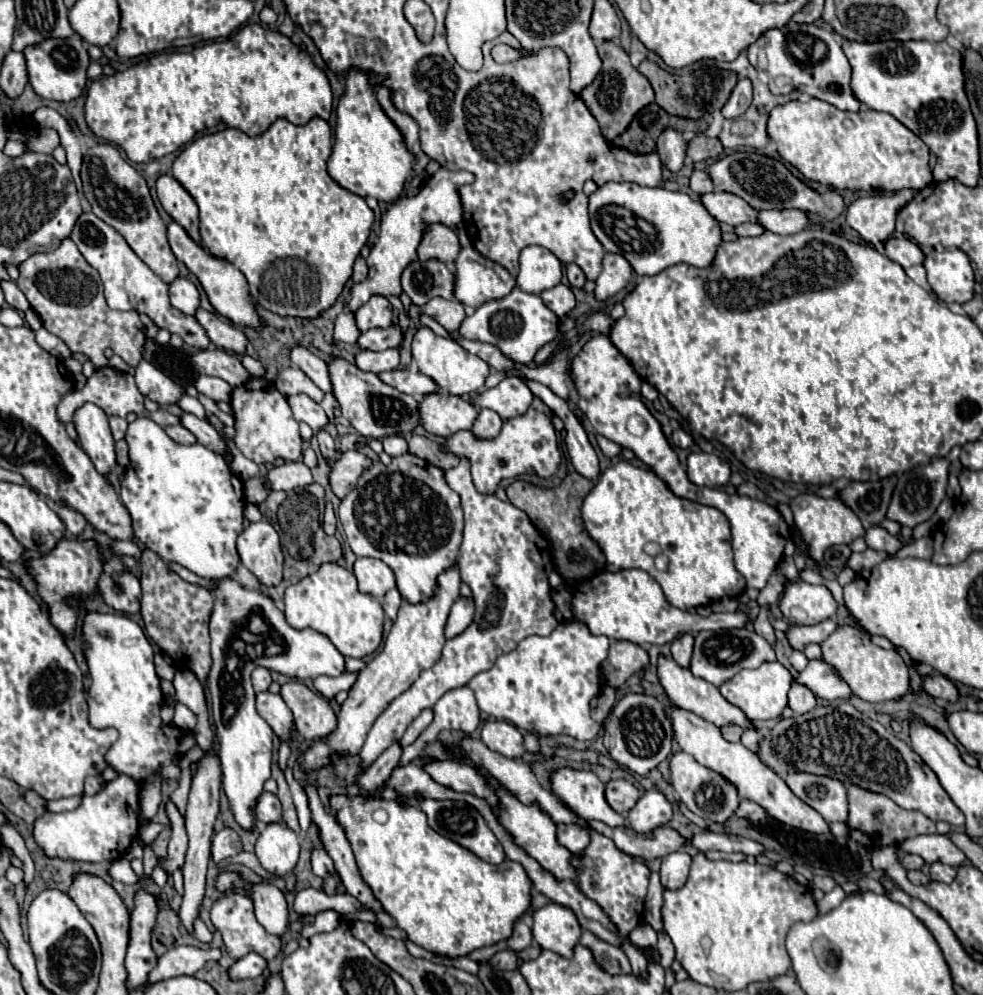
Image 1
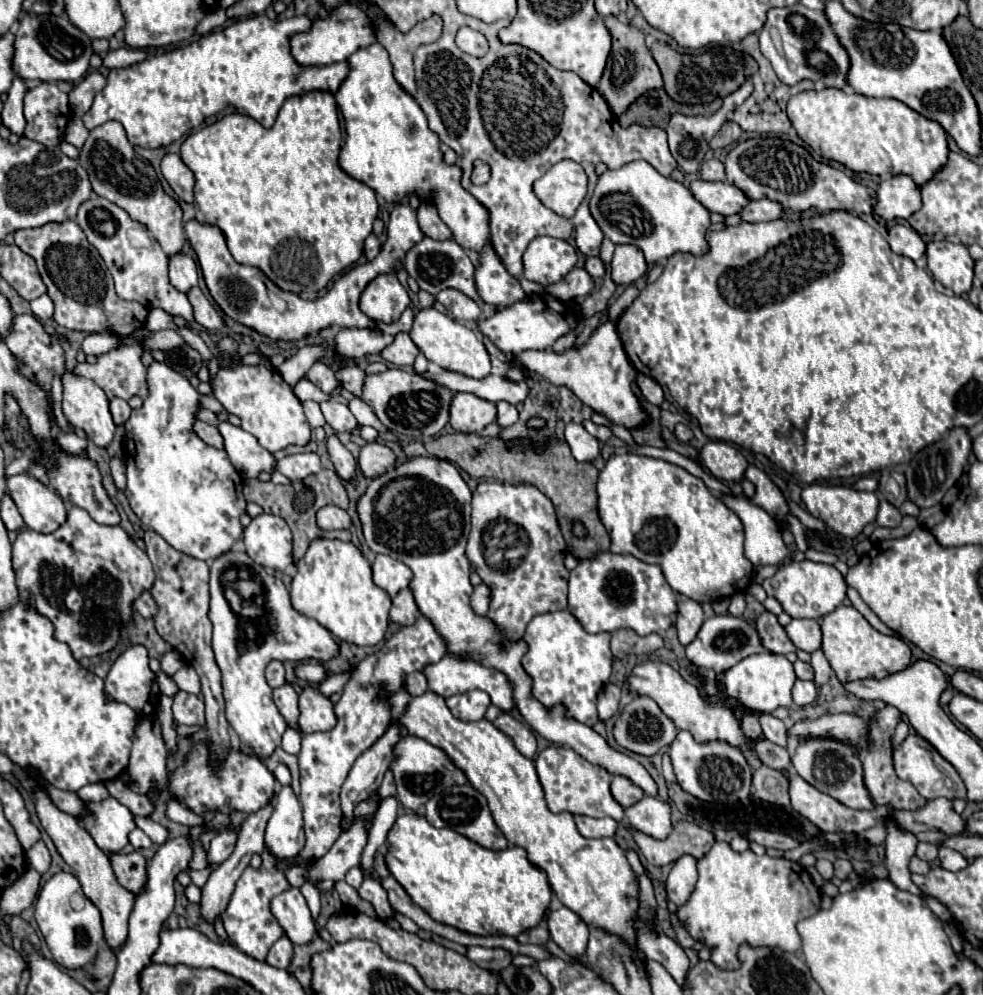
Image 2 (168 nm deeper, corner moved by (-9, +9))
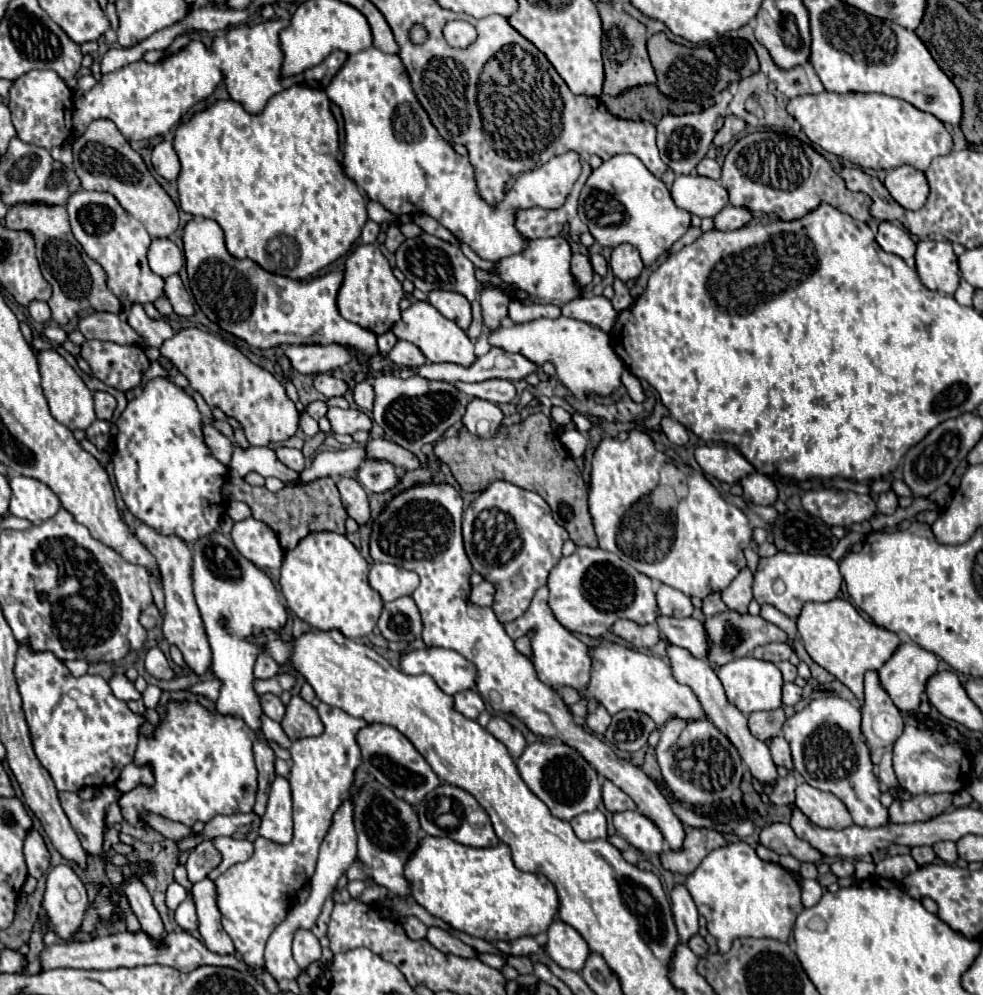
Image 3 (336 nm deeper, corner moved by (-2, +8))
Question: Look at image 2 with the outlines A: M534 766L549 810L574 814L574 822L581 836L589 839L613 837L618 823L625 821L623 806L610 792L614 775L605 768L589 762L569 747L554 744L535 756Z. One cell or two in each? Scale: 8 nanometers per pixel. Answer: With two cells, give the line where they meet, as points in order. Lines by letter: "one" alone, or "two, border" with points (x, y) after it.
A: two, border (574, 815), (610, 816), (618, 822)

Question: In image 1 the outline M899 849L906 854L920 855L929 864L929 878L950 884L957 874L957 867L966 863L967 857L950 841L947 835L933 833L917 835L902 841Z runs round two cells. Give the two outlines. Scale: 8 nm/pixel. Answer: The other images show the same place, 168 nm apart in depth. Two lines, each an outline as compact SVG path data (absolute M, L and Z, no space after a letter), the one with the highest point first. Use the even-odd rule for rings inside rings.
M937 832L910 837L899 844L899 849L906 854L920 855L926 864L942 862L957 868L967 860L966 855L950 841L947 835Z
M942 862L931 863L929 864L929 868L929 878L933 881L938 881L941 883L952 883L957 874L957 868L952 867L951 865L946 865Z

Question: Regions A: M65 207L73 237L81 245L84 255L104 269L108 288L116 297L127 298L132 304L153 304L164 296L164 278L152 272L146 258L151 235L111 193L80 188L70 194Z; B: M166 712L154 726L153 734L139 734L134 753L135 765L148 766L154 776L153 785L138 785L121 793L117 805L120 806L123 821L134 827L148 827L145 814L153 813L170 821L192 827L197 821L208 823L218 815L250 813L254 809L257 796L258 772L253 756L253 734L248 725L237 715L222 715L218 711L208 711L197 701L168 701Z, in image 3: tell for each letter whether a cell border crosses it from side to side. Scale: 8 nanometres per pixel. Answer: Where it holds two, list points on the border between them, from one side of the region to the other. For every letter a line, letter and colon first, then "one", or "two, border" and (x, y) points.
A: one
B: one

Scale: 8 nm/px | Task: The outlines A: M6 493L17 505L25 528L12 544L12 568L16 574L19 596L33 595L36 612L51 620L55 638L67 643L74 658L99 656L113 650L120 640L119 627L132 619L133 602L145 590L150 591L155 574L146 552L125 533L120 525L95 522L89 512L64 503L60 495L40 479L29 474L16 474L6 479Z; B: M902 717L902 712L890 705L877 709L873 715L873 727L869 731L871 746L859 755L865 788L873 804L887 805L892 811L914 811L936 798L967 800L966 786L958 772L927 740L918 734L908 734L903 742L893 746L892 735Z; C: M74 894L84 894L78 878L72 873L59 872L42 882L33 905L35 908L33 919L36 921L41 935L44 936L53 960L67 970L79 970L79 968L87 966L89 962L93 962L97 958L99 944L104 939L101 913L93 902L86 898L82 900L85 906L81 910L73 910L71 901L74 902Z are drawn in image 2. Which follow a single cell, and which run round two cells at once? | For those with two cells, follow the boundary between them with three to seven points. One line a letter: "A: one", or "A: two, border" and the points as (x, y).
A: two, border (68, 508), (66, 520), (49, 533), (25, 528)
B: two, border (893, 746), (891, 748), (891, 762), (894, 772), (898, 777), (907, 780), (927, 800)
C: one

